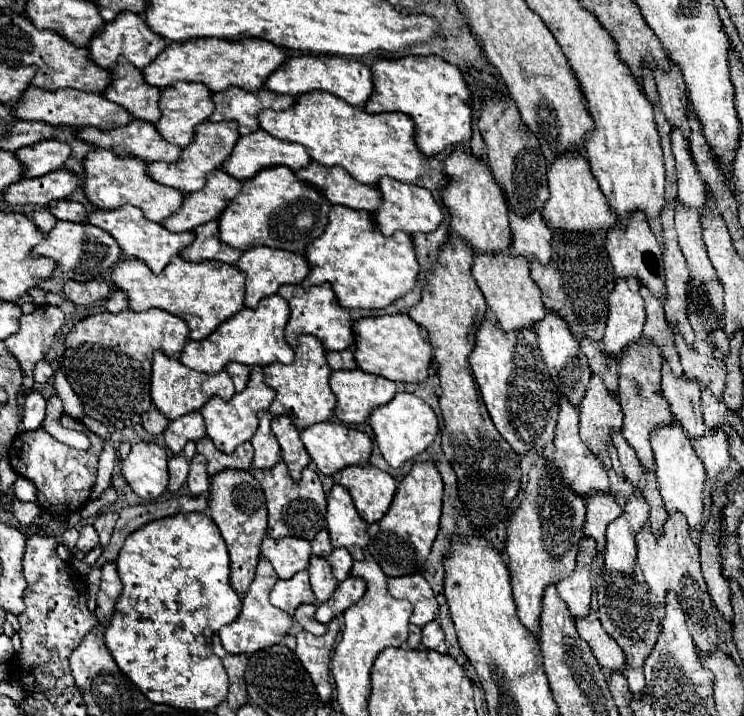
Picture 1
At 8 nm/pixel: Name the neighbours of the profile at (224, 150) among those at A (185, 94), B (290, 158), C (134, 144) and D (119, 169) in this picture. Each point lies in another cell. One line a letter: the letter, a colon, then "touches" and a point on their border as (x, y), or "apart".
A: touches (194, 134)
B: touches (231, 152)
C: touches (169, 162)
D: touches (163, 184)

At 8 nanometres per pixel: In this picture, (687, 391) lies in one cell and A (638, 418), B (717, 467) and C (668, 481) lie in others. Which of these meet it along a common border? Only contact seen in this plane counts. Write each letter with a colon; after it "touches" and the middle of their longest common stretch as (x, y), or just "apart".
A: touches (663, 394)
B: touches (700, 436)
C: touches (683, 430)

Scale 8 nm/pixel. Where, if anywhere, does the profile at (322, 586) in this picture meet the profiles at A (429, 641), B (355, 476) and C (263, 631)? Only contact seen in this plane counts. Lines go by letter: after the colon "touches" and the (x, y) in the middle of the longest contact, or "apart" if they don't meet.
A: apart
B: apart
C: apart

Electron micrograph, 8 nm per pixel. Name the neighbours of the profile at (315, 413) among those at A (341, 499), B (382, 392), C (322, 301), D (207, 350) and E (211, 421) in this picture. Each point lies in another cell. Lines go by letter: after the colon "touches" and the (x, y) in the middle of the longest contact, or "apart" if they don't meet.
A: apart
B: touches (334, 394)
C: touches (311, 335)
D: touches (281, 362)
E: touches (268, 386)

